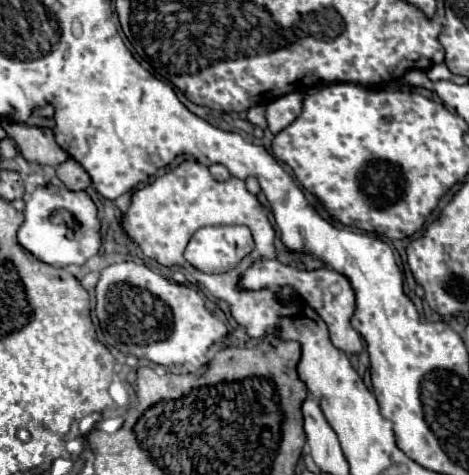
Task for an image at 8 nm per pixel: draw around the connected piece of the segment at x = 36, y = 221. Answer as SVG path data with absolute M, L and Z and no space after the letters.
M64 185L36 187L26 201L24 223L18 229L18 243L46 265L66 269L70 265L84 265L102 247L100 221L94 201L86 191L70 191Z

